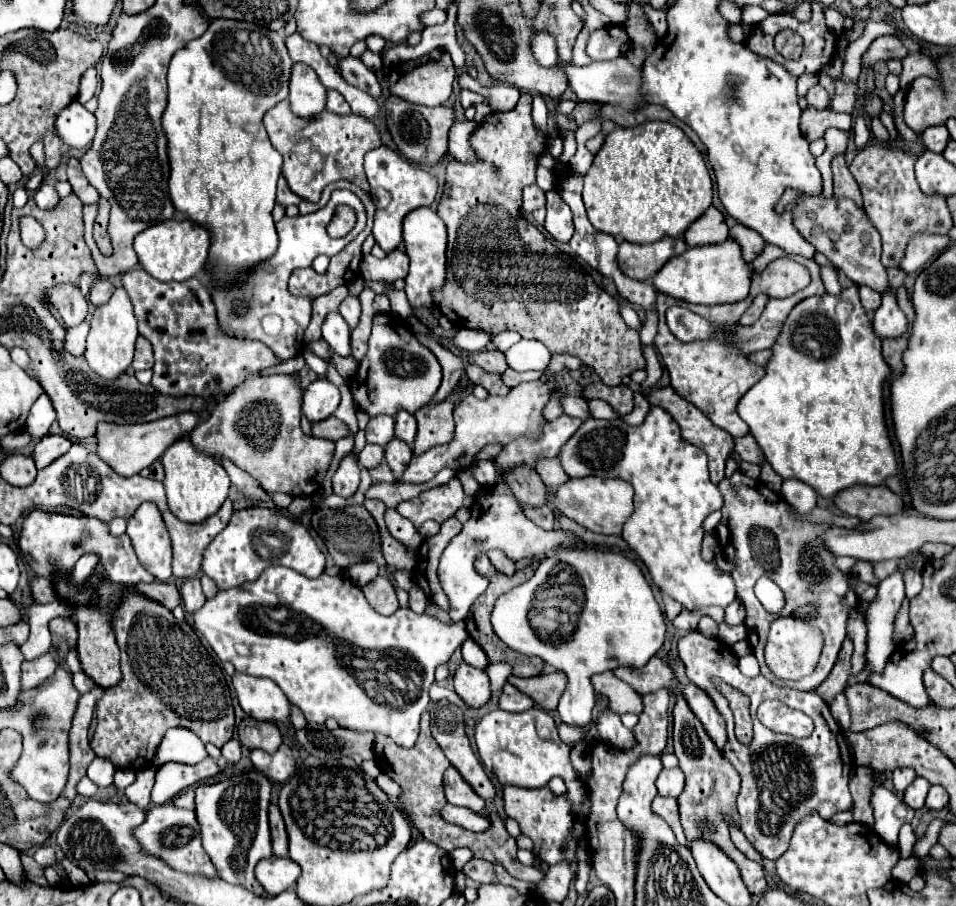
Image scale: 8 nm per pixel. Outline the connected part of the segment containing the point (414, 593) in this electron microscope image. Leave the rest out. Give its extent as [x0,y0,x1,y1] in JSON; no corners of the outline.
[409,585,428,614]

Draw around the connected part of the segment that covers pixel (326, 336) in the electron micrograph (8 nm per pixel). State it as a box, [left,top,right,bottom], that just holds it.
[323,312,351,356]

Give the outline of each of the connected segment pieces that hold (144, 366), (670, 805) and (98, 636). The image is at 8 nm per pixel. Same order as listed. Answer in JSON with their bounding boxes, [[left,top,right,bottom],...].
[[133,336,153,370],[653,796,687,844],[73,606,121,688]]

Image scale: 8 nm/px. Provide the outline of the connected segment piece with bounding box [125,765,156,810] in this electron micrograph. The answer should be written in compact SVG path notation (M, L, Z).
M152 765L147 770L139 770L136 772L136 780L131 786L125 788L125 796L129 798L129 802L139 804L143 810L149 808L151 800L151 788L153 788L153 778L155 778L156 767Z

